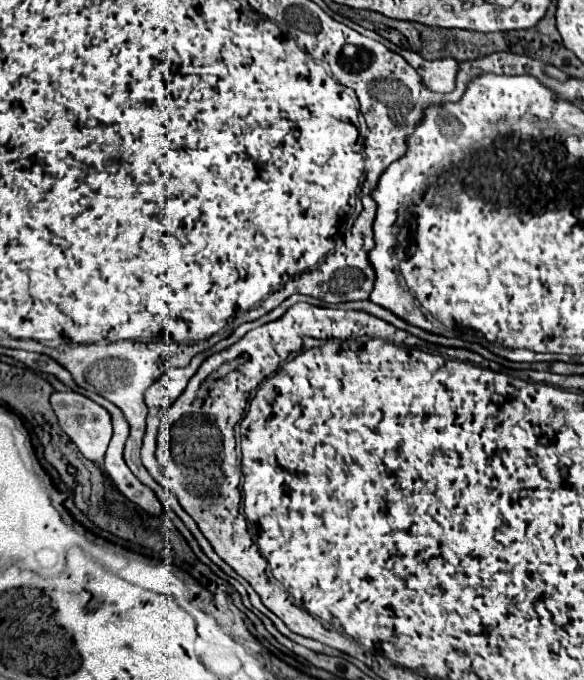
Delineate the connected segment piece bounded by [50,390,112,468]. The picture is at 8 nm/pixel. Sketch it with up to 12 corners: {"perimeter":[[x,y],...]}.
{"perimeter":[[54,392],[60,428],[100,468],[112,436],[106,408]]}

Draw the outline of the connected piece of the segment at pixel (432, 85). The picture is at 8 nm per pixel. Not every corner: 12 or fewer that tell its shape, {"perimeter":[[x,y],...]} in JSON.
{"perimeter":[[412,50],[402,58],[436,94],[456,88],[458,62],[452,58],[424,60]]}

